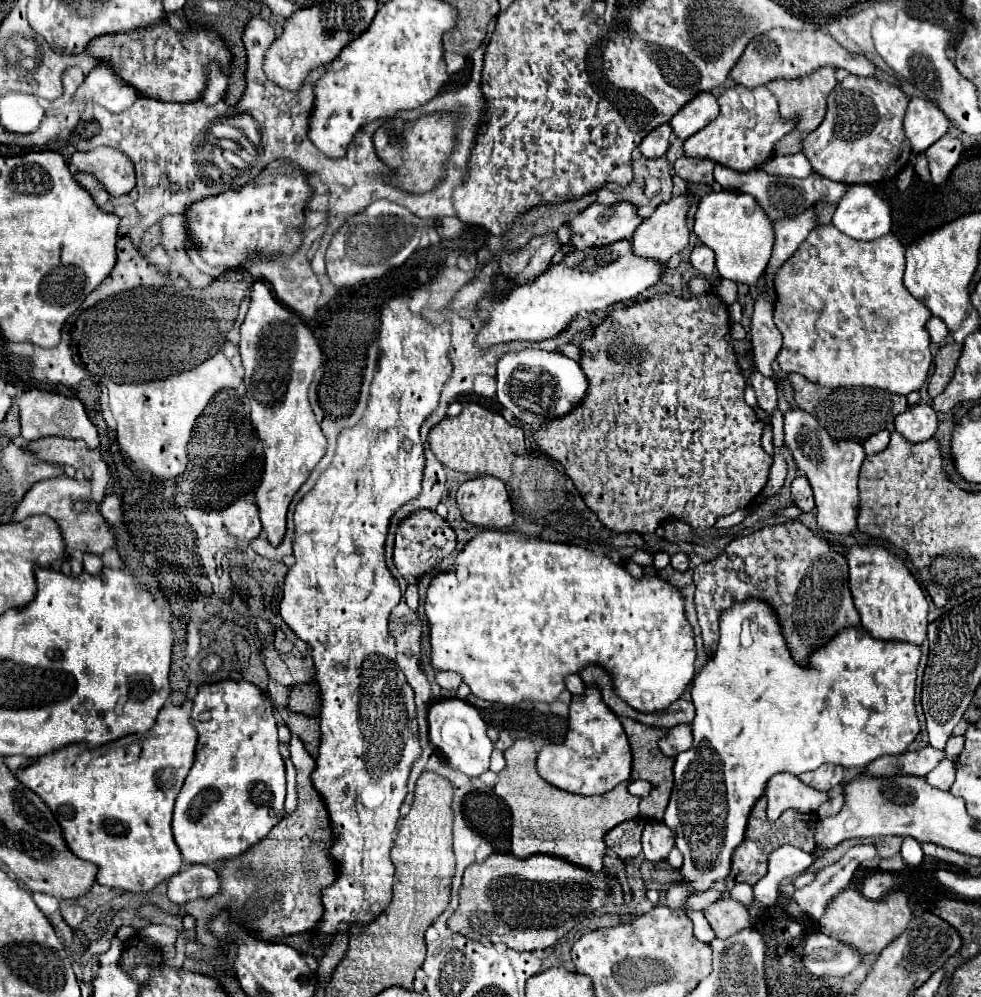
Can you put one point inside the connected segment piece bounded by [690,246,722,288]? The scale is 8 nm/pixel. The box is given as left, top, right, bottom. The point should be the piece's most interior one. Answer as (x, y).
(702, 259)

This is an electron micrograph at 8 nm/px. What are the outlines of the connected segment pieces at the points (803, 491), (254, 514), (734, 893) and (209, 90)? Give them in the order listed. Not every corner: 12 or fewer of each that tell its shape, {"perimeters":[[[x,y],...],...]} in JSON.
{"perimeters":[[[804,474],[792,482],[792,500],[802,512],[814,510],[812,488]],[[256,504],[222,510],[226,530],[250,542],[262,532]],[[738,884],[730,890],[746,908],[754,904],[752,886]],[[218,62],[208,66],[208,86],[202,102],[222,100],[228,82]]]}

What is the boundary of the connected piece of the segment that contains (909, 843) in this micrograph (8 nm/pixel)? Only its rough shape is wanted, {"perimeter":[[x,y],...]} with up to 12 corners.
{"perimeter":[[904,838],[902,858],[908,866],[922,862],[920,842]]}

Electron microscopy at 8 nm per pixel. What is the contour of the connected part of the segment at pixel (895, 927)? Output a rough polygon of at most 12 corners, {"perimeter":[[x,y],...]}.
{"perimeter":[[902,890],[868,900],[838,894],[820,928],[862,954],[894,942],[912,920]]}

